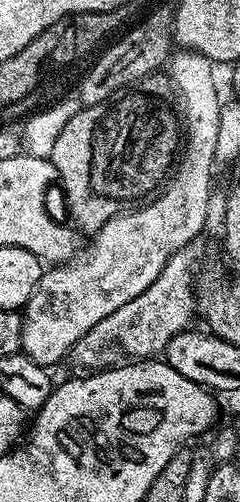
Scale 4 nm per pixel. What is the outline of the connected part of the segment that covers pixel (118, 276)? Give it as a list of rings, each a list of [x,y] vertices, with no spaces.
[[[190,51],[177,53],[169,61],[169,68],[171,67],[169,76],[174,92],[177,94],[178,104],[181,106],[181,121],[185,126],[185,144],[182,146],[177,168],[169,184],[158,196],[109,219],[109,223],[105,223],[105,227],[101,227],[99,232],[94,234],[92,241],[95,242],[88,249],[86,246],[70,261],[44,270],[41,279],[37,281],[37,286],[33,287],[33,293],[24,305],[21,315],[23,318],[22,352],[38,365],[52,367],[51,365],[59,362],[63,357],[65,359],[82,335],[85,335],[91,327],[96,327],[101,319],[105,319],[119,307],[123,307],[137,295],[141,295],[161,275],[170,257],[179,248],[185,247],[198,238],[203,233],[202,229],[209,224],[207,212],[213,206],[211,169],[216,168],[214,151],[217,149],[217,129],[220,126],[224,102],[219,101],[219,89],[215,86],[216,66],[213,62],[208,57],[202,57],[200,53]]]

